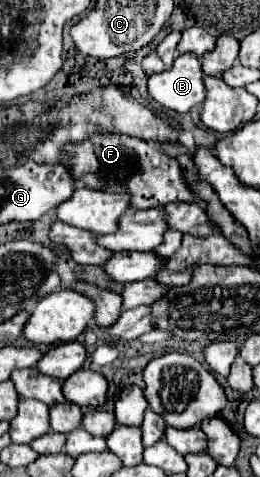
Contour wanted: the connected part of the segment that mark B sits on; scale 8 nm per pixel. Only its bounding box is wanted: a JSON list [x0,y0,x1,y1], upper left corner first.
[148,55,206,113]

